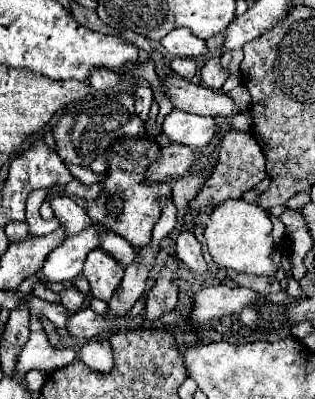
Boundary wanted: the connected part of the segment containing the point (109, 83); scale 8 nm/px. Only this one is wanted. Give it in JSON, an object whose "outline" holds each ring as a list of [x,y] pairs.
{"outline":[[[94,70],[94,74],[90,74],[88,82],[96,90],[116,90],[120,84],[120,76],[110,70]]]}

